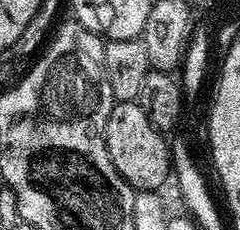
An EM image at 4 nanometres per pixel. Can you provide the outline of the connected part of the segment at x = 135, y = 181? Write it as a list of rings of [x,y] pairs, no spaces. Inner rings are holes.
[[[121,100],[109,114],[109,122],[103,131],[113,166],[125,178],[125,182],[140,192],[153,192],[161,186],[166,175],[172,171],[171,149],[164,133],[149,122],[142,103],[134,100]]]

